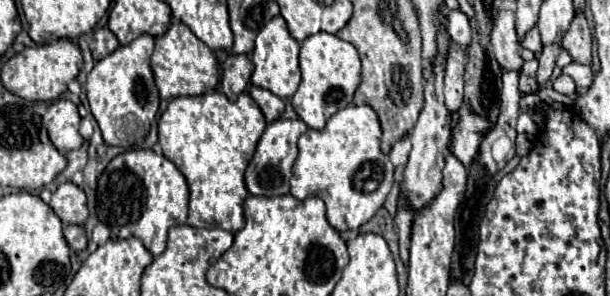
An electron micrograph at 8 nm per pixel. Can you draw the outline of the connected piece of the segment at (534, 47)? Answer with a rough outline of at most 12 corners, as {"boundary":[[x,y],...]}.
{"boundary":[[533,28],[523,38],[523,48],[533,54],[541,52],[539,30]]}

